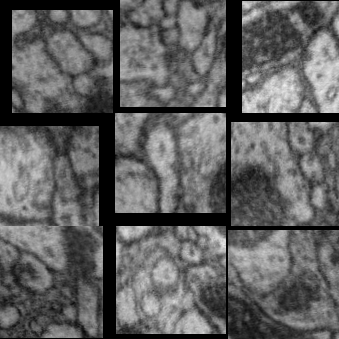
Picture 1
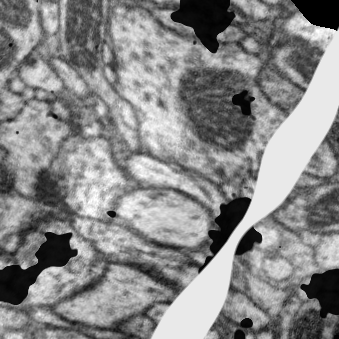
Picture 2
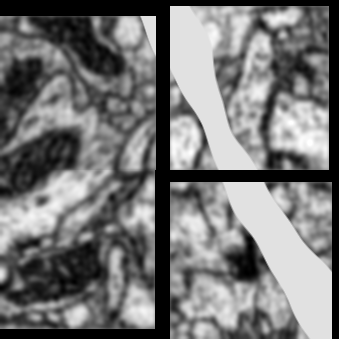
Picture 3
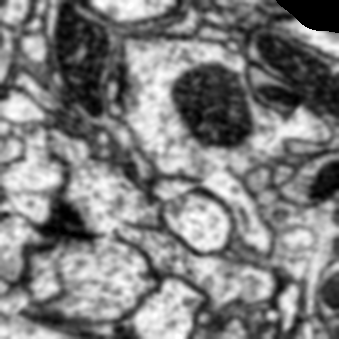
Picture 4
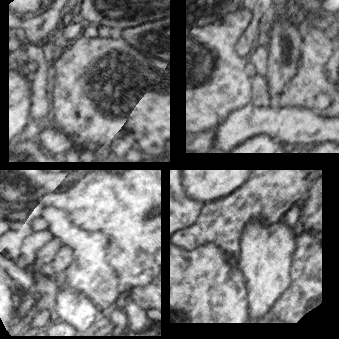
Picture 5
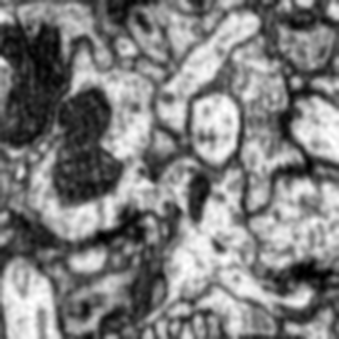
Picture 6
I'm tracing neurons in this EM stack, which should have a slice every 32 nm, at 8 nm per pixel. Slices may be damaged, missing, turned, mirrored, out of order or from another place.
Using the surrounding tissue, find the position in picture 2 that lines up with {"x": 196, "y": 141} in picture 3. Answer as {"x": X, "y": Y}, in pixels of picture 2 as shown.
{"x": 157, "y": 236}

